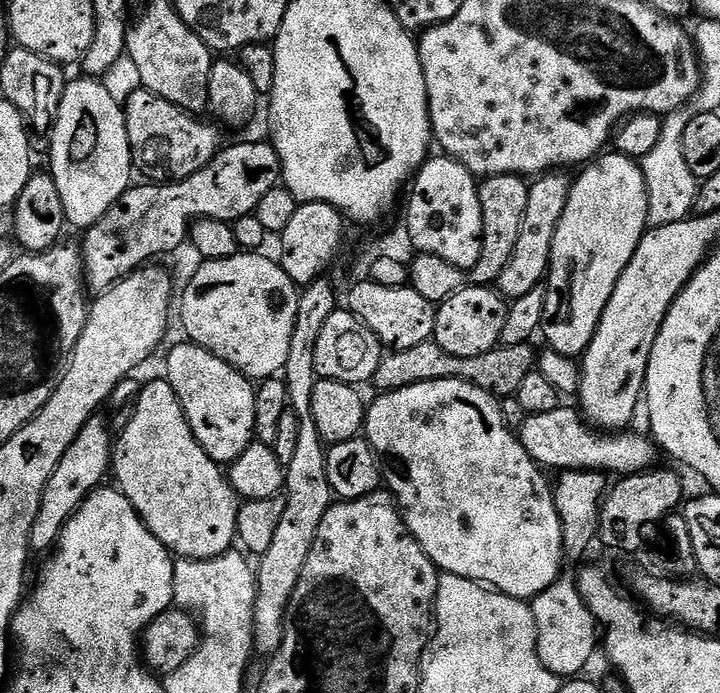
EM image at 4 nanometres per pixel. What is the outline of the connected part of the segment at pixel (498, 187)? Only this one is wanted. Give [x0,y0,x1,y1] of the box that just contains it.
[471,176,529,286]

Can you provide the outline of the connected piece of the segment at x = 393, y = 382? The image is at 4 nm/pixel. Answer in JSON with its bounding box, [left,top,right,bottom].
[374,339,538,398]

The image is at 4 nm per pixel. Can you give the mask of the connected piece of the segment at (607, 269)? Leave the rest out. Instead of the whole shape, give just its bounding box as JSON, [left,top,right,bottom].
[542,155,650,358]

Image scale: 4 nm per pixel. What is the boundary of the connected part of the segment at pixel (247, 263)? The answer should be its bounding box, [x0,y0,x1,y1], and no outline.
[180,250,300,382]

